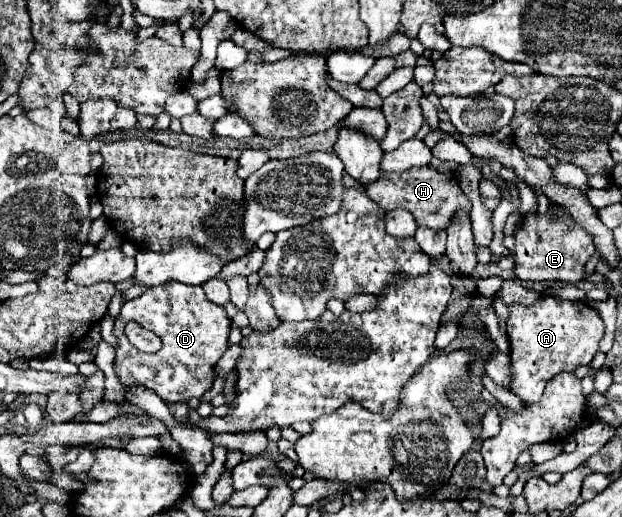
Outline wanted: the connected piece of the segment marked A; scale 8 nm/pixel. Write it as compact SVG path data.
M542 294L534 304L510 304L510 316L506 322L506 334L510 338L512 358L512 386L510 390L522 402L538 402L544 384L560 374L570 372L576 366L588 366L598 352L598 342L604 338L604 320L586 302L562 300L550 294Z

